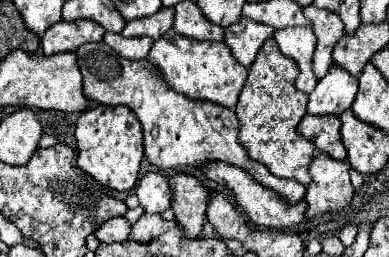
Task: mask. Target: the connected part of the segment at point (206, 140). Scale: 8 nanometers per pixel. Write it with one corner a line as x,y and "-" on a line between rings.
90,42
80,46
76,50
76,62
84,76
84,96
90,102
110,106
124,104
138,116
144,132
146,158
160,170
172,170
178,166
200,166
202,162
216,158
244,168
246,172
256,176
258,182
266,184
288,202
296,204
298,200
302,200
306,188
300,182
276,178
274,174
270,174
268,168
264,168
264,164
248,156
246,148
238,140
240,124
234,110
212,102
192,102
188,96
174,92
164,82
160,72
150,66
148,60
122,58
104,42

